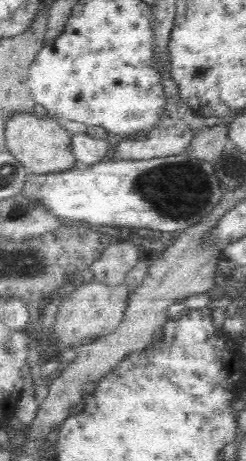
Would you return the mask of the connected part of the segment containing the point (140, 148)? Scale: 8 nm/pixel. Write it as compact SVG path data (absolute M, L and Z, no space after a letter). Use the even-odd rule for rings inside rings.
M170 53L167 60L169 69L164 75L164 93L166 95L166 109L164 113L160 115L160 119L149 129L147 133L143 135L143 139L136 139L135 137L120 138L120 145L114 149L112 147L113 154L109 154L112 160L143 160L152 159L155 157L166 157L167 155L182 154L190 145L190 141L196 137L198 131L210 128L210 125L214 125L218 119L204 119L204 117L196 116L192 110L182 102L182 98L177 94L177 86L174 80L170 78Z

